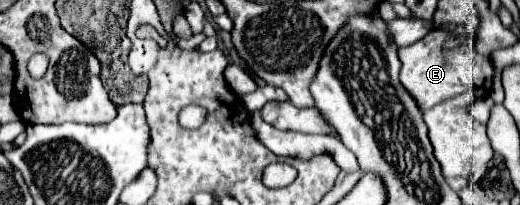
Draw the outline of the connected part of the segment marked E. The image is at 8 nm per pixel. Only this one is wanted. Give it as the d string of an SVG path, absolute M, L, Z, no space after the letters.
M432 30L432 32L428 32L428 36L418 40L416 44L406 46L406 48L398 48L398 56L402 62L400 82L414 96L414 100L420 104L422 110L428 110L430 106L444 102L446 98L466 92L472 86L484 88L484 94L488 94L492 88L494 66L492 66L490 58L480 56L474 50L474 46L464 46L464 48L456 48L452 52L444 52L442 44L446 38L448 38L448 32Z

